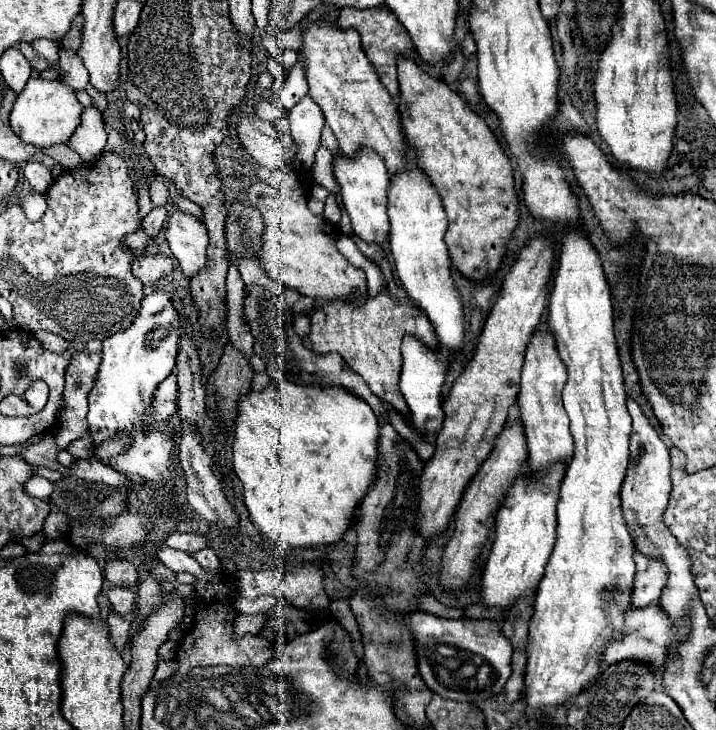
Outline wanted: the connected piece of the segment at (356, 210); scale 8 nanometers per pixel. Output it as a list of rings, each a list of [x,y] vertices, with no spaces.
[[[360,150],[356,158],[342,158],[334,164],[334,176],[342,188],[342,202],[352,220],[354,234],[366,242],[386,244],[390,240],[390,220],[386,212],[390,176],[384,160],[372,150]]]

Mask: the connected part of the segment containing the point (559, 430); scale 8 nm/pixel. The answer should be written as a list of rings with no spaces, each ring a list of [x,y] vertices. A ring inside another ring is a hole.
[[[548,326],[536,328],[528,350],[526,350],[526,362],[522,368],[522,382],[520,382],[520,394],[518,394],[518,408],[520,416],[526,428],[530,458],[528,466],[532,474],[546,472],[552,466],[568,466],[574,458],[574,436],[570,432],[568,414],[560,402],[560,390],[564,386],[564,364],[560,358],[556,358],[556,346],[552,346],[552,336],[548,334]],[[528,410],[534,410],[528,416]]]

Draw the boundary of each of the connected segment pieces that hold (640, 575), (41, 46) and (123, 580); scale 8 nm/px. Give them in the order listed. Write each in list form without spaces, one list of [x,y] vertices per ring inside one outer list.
[[[636,552],[636,586],[632,592],[632,606],[644,608],[654,604],[668,580],[668,568],[660,558],[648,558],[642,552]]]
[[[36,40],[36,42],[32,42],[32,46],[34,46],[34,50],[36,50],[38,54],[42,54],[52,66],[56,66],[58,50],[60,50],[60,46],[58,46],[56,42],[52,42],[52,40]]]
[[[116,558],[108,560],[104,566],[104,576],[112,584],[120,588],[136,588],[138,586],[138,568],[132,560],[126,558]]]

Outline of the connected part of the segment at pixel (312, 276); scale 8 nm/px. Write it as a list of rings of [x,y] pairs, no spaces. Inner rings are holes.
[[[254,182],[244,190],[244,200],[258,208],[264,218],[264,234],[260,240],[260,264],[262,270],[276,282],[298,290],[314,300],[332,298],[364,298],[366,276],[364,270],[354,268],[336,248],[336,230],[320,216],[314,216],[306,206],[308,188],[300,182],[288,194],[280,192],[264,182]],[[264,196],[270,196],[274,204],[266,206]]]

